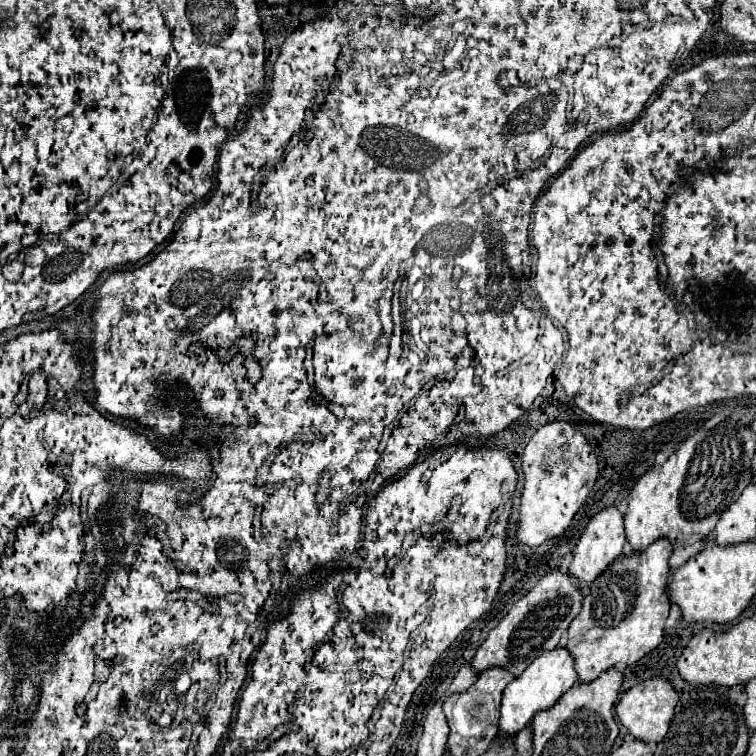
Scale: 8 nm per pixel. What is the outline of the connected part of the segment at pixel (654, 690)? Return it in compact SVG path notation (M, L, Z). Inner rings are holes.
M654 676L624 692L616 706L616 714L620 722L628 728L628 732L632 732L636 738L642 738L646 742L660 742L666 736L666 730L670 728L676 704L678 704L678 692L672 686L672 682L662 676Z

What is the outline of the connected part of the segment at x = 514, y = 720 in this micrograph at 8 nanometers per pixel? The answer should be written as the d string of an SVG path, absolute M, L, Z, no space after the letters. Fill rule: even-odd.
M556 646L552 650L544 650L538 658L532 660L532 664L518 676L514 678L502 694L502 706L500 706L500 736L508 736L508 734L516 734L520 732L524 726L528 726L528 722L532 720L532 716L540 710L550 708L568 688L572 688L572 684L578 680L578 674L574 670L574 658L568 652L568 648Z

